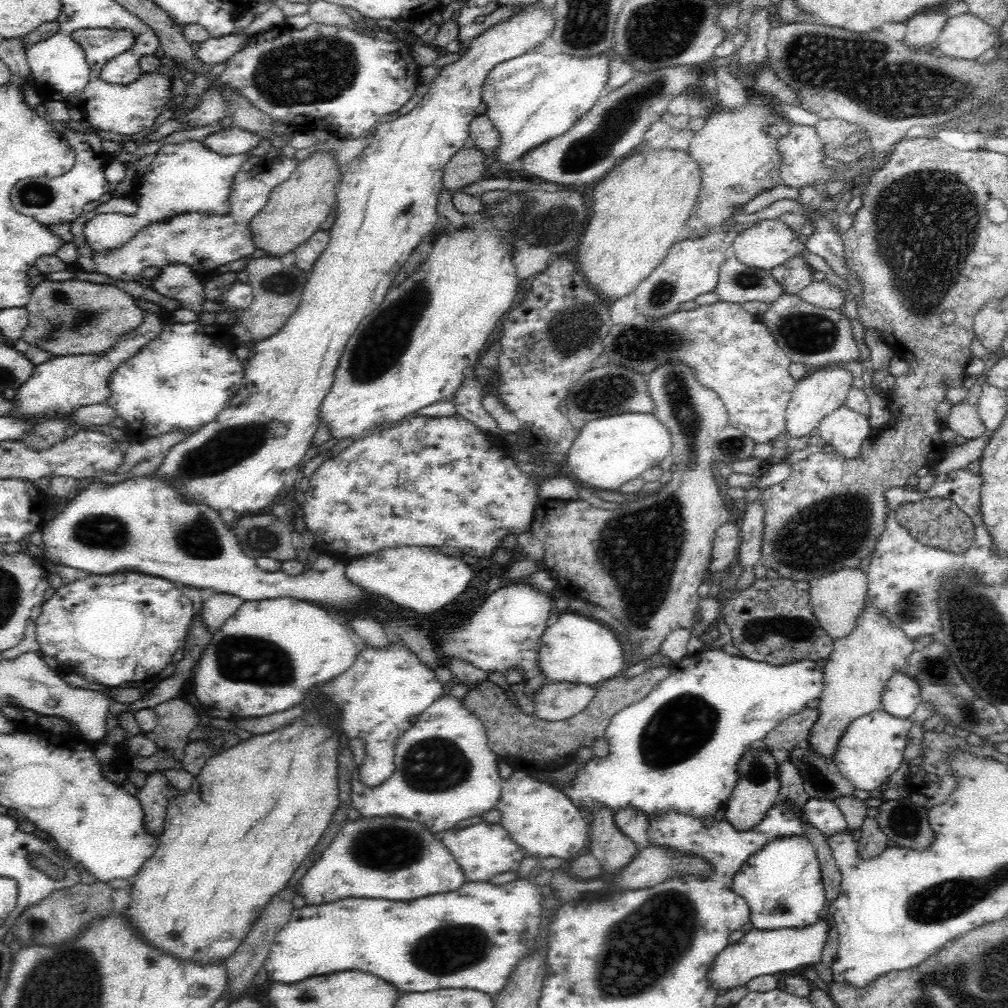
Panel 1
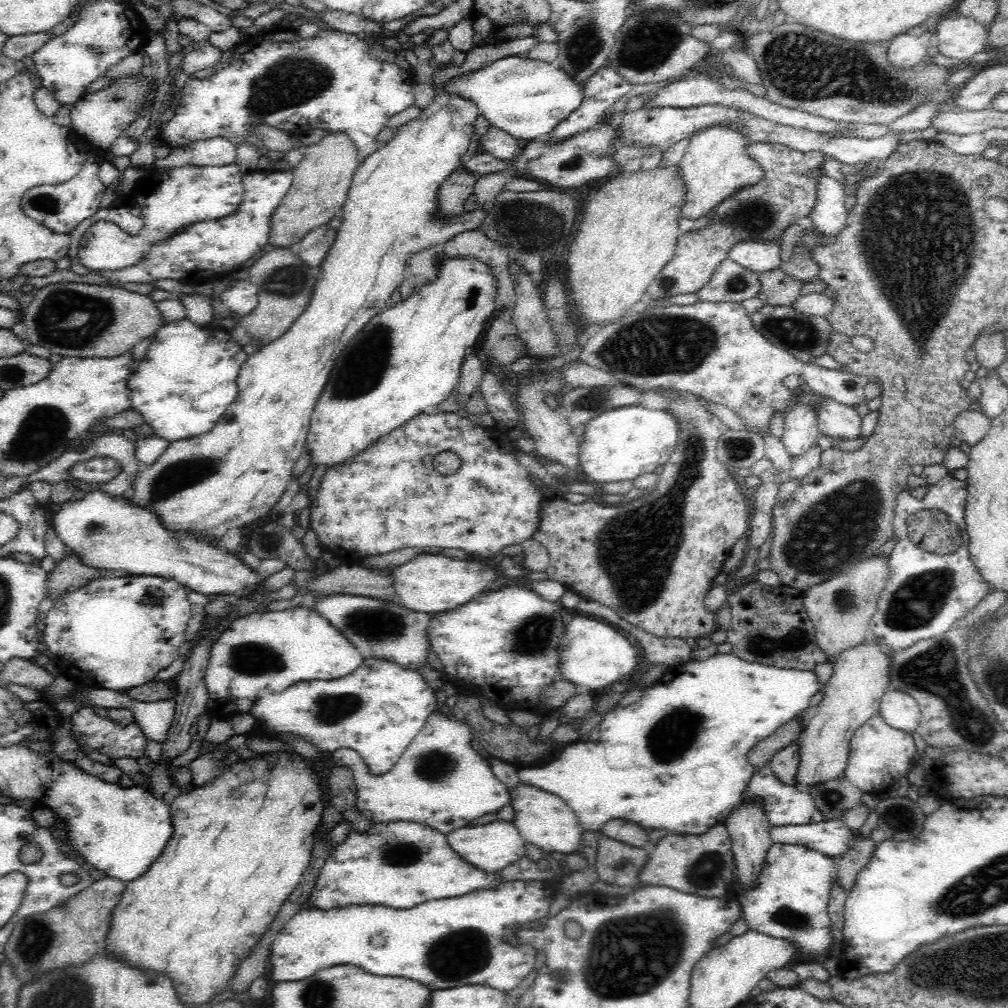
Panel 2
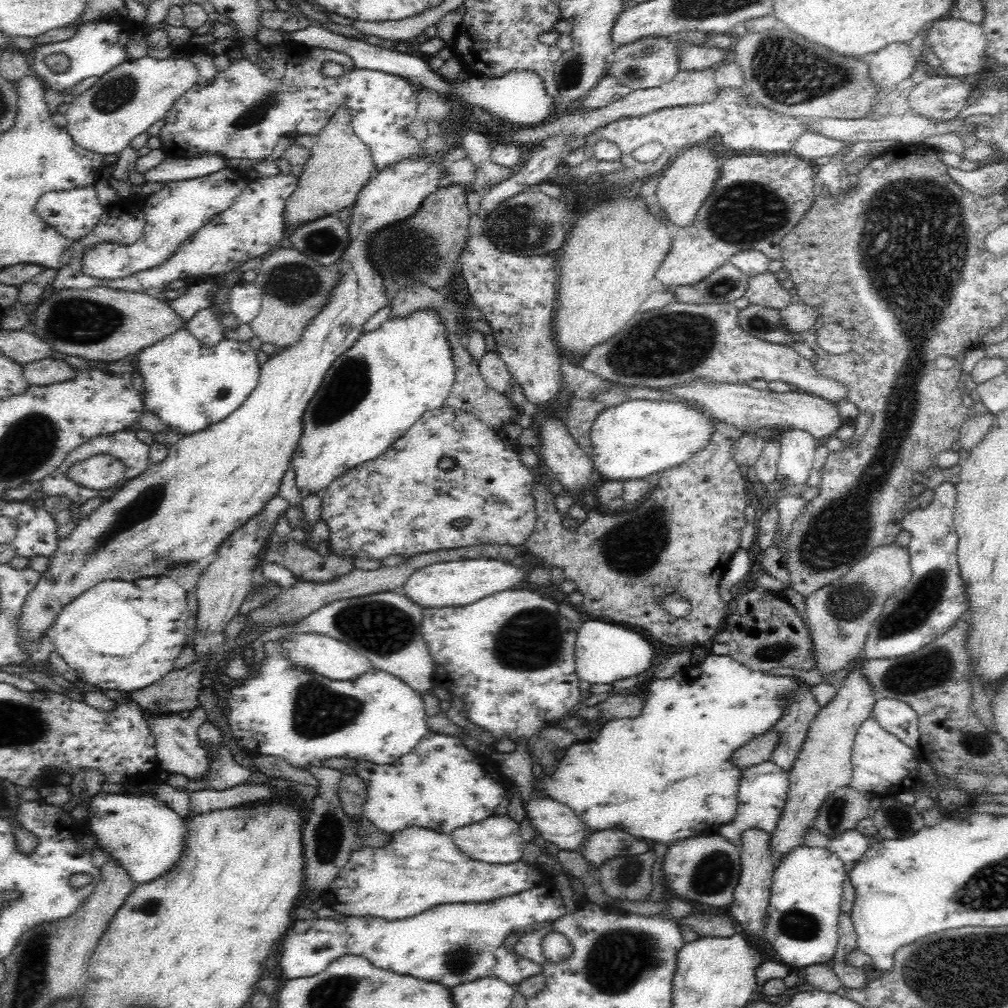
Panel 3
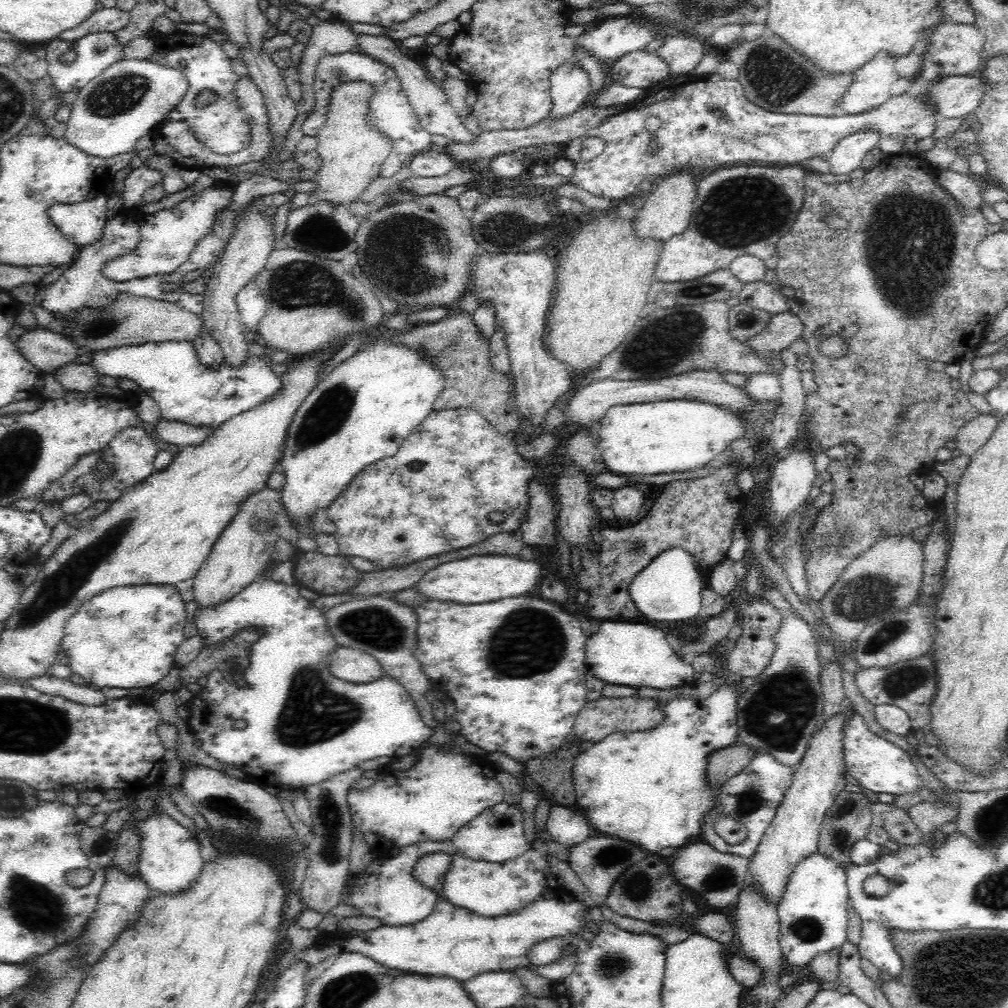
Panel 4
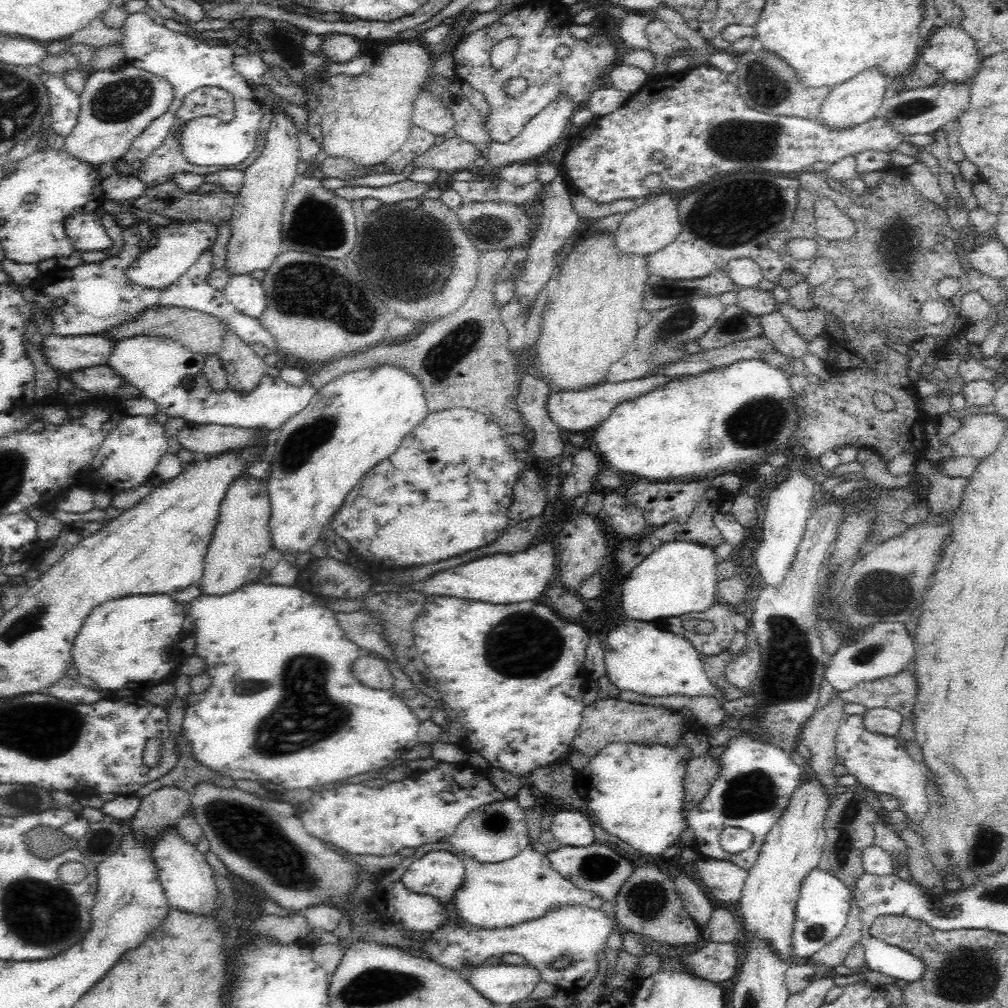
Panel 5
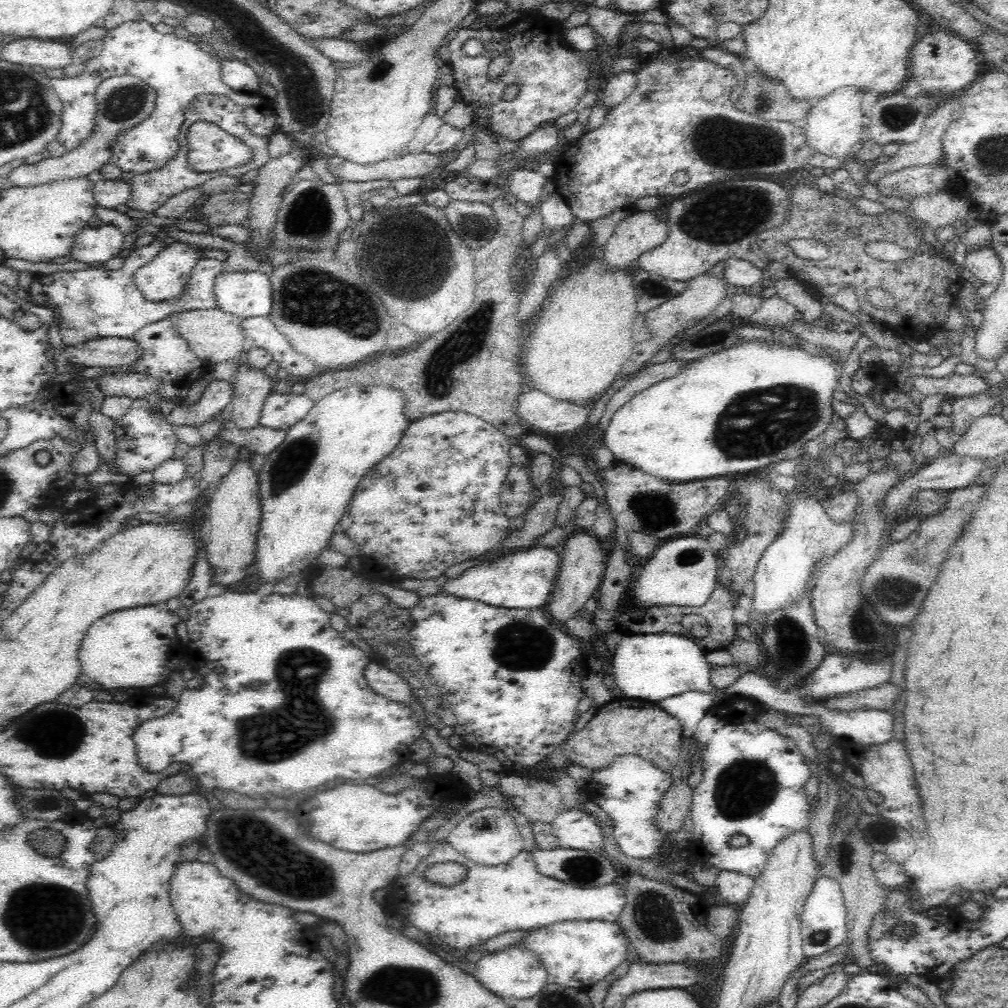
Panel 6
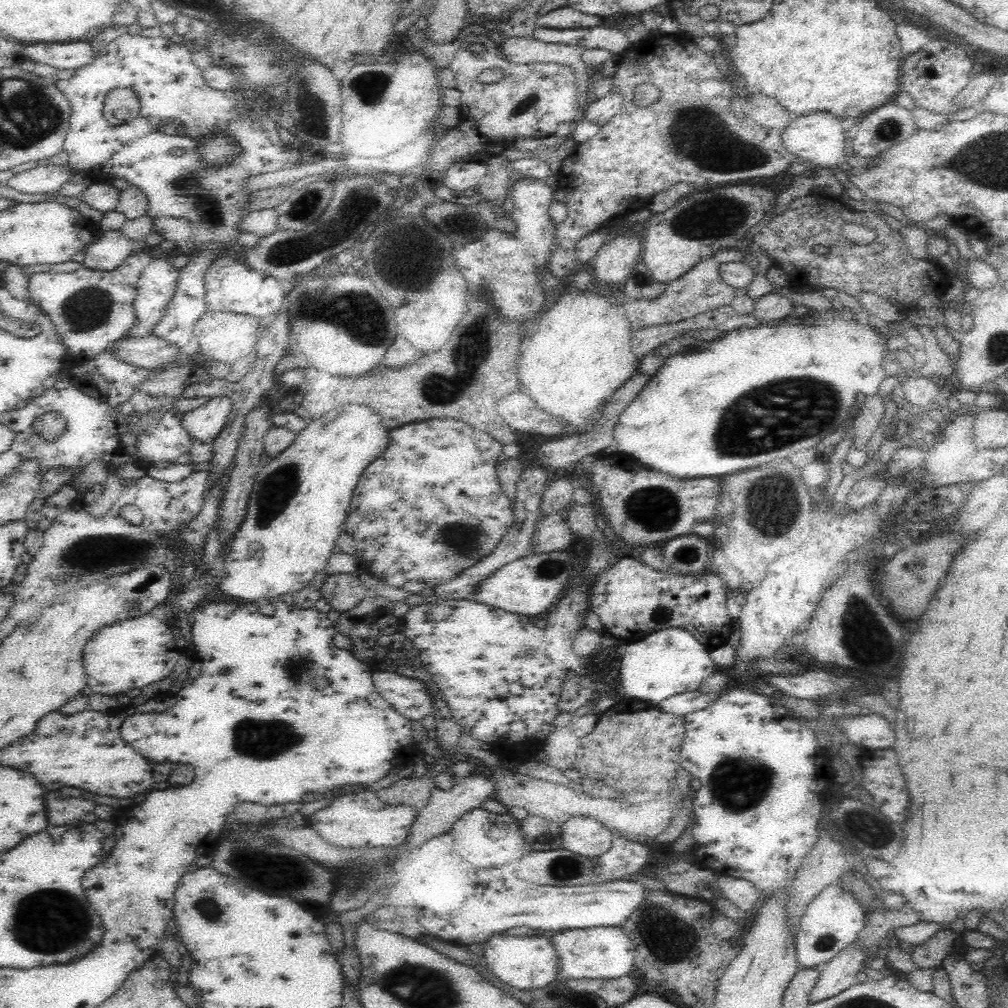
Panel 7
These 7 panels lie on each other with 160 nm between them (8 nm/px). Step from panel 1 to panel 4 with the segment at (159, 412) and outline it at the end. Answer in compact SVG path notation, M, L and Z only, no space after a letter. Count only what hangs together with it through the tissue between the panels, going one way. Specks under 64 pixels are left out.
M146 342L130 346L116 346L106 350L91 351L90 364L100 375L116 379L130 379L152 400L156 400L161 410L161 418L167 421L182 421L194 426L218 428L223 422L239 414L255 409L266 401L271 401L282 388L283 382L263 359L251 356L240 368L222 363L217 369L210 369L198 360L195 346L190 342Z

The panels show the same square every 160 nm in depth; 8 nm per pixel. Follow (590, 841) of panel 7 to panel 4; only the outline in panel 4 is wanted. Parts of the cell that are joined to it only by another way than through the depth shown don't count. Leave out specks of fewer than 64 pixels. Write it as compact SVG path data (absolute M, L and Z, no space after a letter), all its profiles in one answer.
M562 805L551 807L545 829L552 840L570 847L590 838L589 822L578 811Z

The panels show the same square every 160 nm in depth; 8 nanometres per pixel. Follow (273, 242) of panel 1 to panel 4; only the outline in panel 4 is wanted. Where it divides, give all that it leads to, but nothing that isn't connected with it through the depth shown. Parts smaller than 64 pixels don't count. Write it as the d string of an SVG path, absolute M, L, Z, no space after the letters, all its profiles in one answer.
M353 81L338 84L329 95L325 124L317 136L320 170L315 178L318 188L311 195L311 200L328 201L336 205L352 204L359 200L368 184L379 176L382 163L393 149L393 140L370 121L369 104L374 94L374 85Z

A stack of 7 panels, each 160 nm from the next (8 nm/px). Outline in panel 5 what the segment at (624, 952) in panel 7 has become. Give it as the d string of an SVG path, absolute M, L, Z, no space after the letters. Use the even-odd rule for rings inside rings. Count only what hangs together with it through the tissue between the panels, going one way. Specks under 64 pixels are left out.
M566 905L558 910L548 911L542 918L500 930L476 930L468 924L460 928L456 916L452 916L452 908L449 914L450 922L442 930L432 932L430 940L412 940L412 945L406 951L440 962L442 966L448 966L452 970L460 968L466 962L470 962L472 966L480 966L490 956L518 954L540 971L544 982L574 993L602 974L604 966L600 963L600 957L605 951L608 937L615 932L616 924L601 909L594 910L584 905ZM560 957L567 960L565 966L555 966Z

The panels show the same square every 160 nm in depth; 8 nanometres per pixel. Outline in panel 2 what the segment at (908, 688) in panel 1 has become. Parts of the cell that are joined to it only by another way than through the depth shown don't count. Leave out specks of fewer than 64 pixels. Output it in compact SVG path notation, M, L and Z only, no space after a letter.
M887 690L884 693L878 714L888 726L910 735L916 733L921 719L921 710L916 700L898 690Z

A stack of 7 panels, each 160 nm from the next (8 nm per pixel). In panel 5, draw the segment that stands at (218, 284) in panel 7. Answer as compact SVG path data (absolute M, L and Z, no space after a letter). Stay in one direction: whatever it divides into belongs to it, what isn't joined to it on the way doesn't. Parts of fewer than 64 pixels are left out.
M234 274L223 288L222 294L240 314L260 318L267 300L262 281L248 274Z

